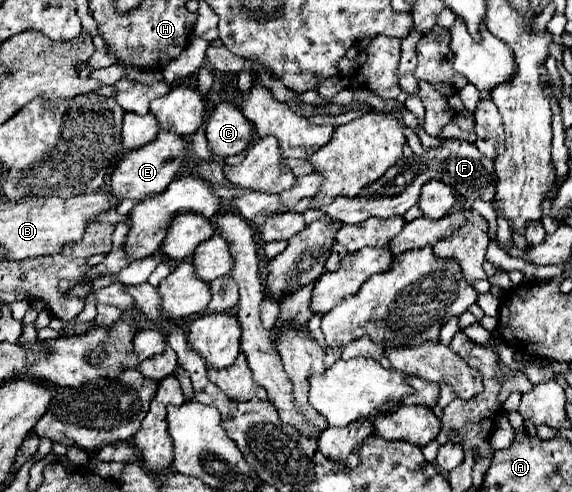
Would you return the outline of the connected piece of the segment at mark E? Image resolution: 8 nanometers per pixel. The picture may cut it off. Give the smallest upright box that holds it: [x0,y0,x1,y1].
[110,132,188,200]

